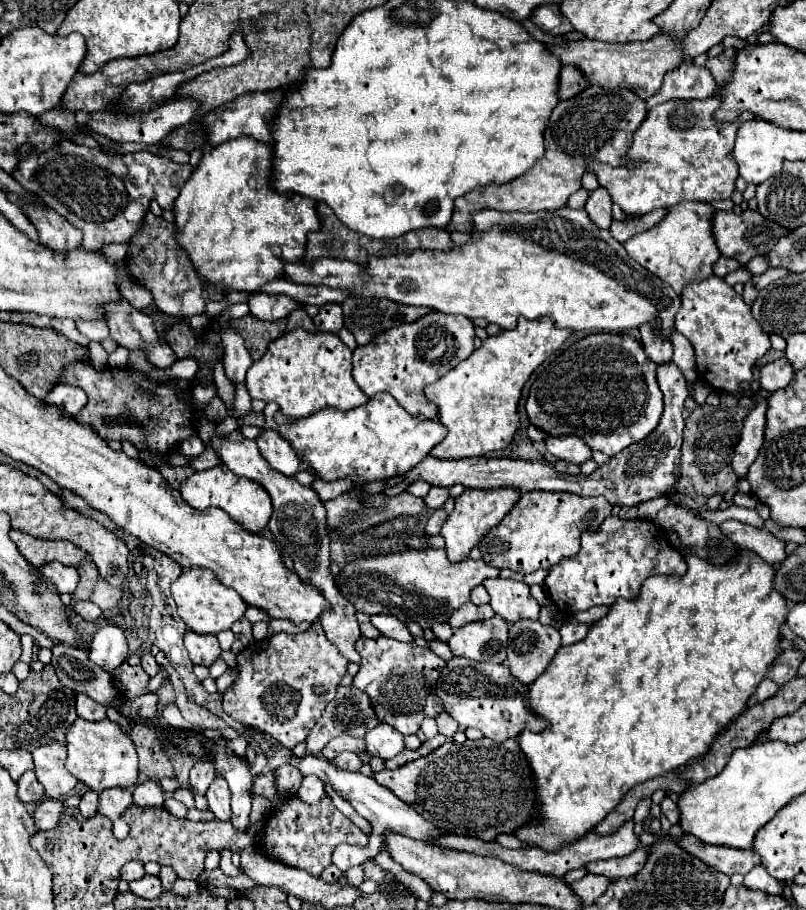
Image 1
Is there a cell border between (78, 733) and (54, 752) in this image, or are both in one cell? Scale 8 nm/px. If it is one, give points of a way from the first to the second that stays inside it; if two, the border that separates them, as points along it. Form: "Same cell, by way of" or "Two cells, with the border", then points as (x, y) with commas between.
Two cells, with the border (67, 746), (67, 757), (65, 760), (66, 769), (68, 769), (68, 771), (79, 781)

